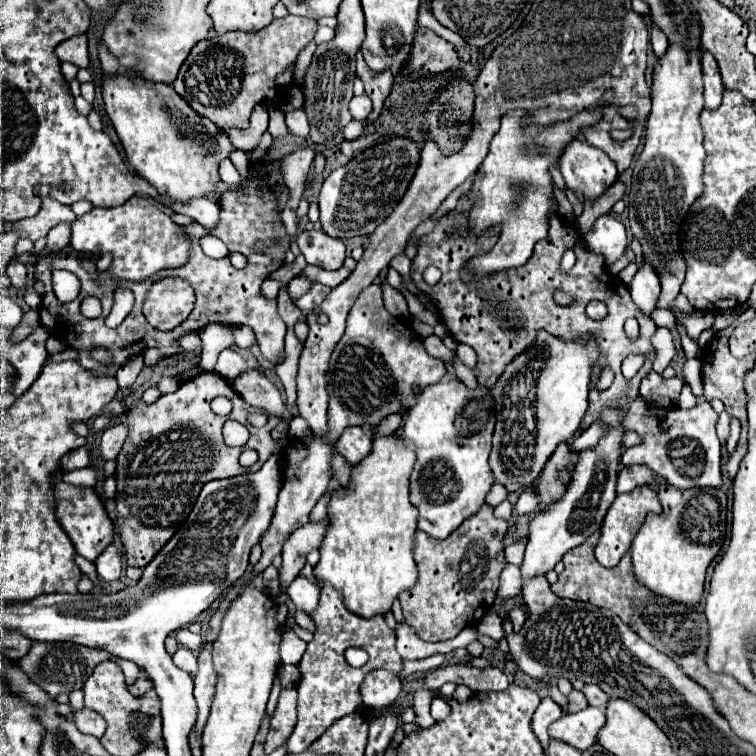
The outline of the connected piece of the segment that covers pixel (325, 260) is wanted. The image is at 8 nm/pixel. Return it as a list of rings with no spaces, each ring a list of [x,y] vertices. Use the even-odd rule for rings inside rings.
[[[305,230],[296,237],[302,255],[310,265],[322,269],[340,269],[346,257],[344,243],[340,239],[328,237],[323,230]]]

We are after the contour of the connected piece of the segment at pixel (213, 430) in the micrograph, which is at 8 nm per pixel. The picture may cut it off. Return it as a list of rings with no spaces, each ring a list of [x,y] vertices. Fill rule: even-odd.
[[[202,371],[194,379],[184,381],[178,391],[162,395],[152,405],[134,397],[130,409],[112,419],[112,425],[122,423],[128,427],[128,437],[116,465],[116,525],[120,527],[122,553],[128,565],[144,567],[144,563],[150,563],[152,555],[156,555],[180,523],[184,523],[204,483],[236,477],[246,471],[258,471],[272,453],[278,453],[288,445],[286,437],[276,441],[270,435],[280,423],[278,419],[268,419],[264,427],[254,427],[248,423],[248,415],[252,413],[260,413],[260,409],[244,403],[224,377],[214,371]],[[216,395],[232,399],[234,409],[230,415],[222,417],[210,409],[210,401]],[[228,419],[236,419],[248,427],[250,439],[244,447],[234,449],[224,443],[222,425]],[[244,449],[256,449],[260,455],[252,469],[238,463]]]

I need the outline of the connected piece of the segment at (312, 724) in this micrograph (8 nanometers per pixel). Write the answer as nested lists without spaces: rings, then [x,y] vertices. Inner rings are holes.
[[[324,585],[320,593],[320,607],[314,611],[312,621],[316,623],[314,639],[308,643],[308,649],[298,665],[300,669],[300,683],[298,683],[298,723],[286,741],[288,753],[302,753],[312,741],[316,741],[334,721],[340,717],[352,713],[356,707],[362,705],[360,699],[360,683],[370,671],[376,669],[386,669],[392,671],[394,675],[400,675],[402,671],[402,659],[396,653],[396,635],[394,631],[386,625],[384,617],[372,617],[364,619],[354,613],[350,613],[342,599],[340,593],[336,593],[334,587]],[[348,647],[360,647],[368,651],[370,659],[364,667],[354,669],[346,663],[344,651]]]

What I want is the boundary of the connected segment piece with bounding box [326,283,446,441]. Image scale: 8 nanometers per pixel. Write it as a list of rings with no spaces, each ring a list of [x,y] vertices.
[[[378,283],[368,285],[358,295],[356,303],[350,309],[344,341],[340,341],[336,345],[336,349],[332,351],[330,369],[326,371],[328,395],[330,395],[330,403],[328,403],[330,433],[328,435],[332,435],[332,439],[336,441],[348,425],[360,425],[360,427],[362,425],[378,425],[384,417],[404,411],[404,409],[410,409],[418,399],[418,393],[414,393],[414,391],[422,391],[424,387],[438,383],[444,377],[444,373],[446,373],[444,361],[428,355],[420,337],[402,319],[392,317],[384,309],[382,287]]]

